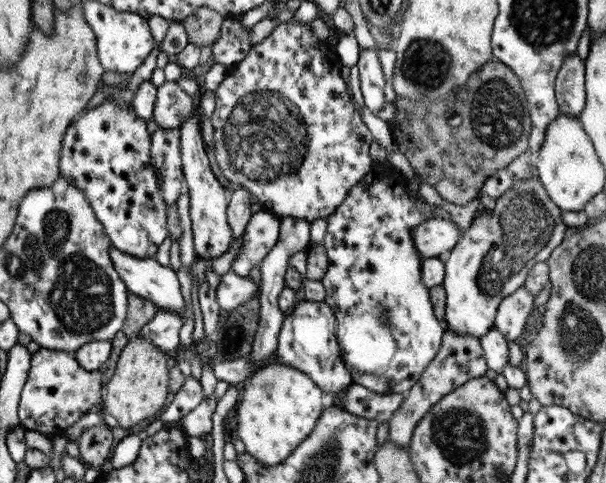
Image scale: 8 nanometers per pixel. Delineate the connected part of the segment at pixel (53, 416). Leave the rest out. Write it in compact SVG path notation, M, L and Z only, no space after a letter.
M41 348L33 353L29 374L21 391L17 411L19 420L25 427L42 431L47 436L60 433L90 409L101 408L101 395L105 391L101 388L101 379L99 370L86 371L73 353Z

